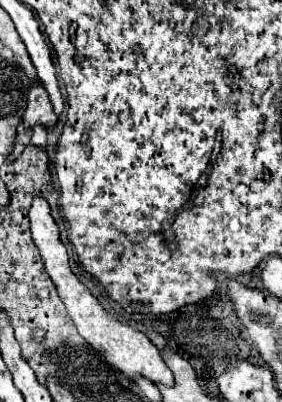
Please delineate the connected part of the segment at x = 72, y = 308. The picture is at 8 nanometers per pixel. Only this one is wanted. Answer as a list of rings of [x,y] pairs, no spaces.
[[[35,197],[33,205],[29,209],[29,219],[31,219],[31,233],[33,233],[33,241],[41,253],[41,259],[45,263],[45,271],[47,275],[53,279],[59,297],[63,299],[79,335],[91,345],[95,347],[113,367],[117,367],[119,371],[123,371],[129,379],[141,375],[151,379],[153,383],[163,383],[163,385],[173,385],[173,373],[171,369],[165,365],[165,361],[159,355],[159,349],[151,343],[151,339],[143,333],[137,331],[129,325],[119,323],[113,315],[109,315],[103,305],[97,301],[97,297],[79,281],[79,277],[71,271],[69,267],[69,257],[65,251],[65,245],[59,239],[59,229],[49,213],[49,203],[43,197]]]

